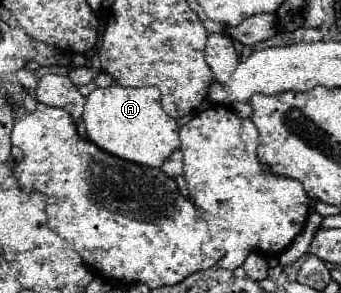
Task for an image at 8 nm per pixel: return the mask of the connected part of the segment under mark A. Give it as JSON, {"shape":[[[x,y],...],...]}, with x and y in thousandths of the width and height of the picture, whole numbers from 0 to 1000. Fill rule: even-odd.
{"shape":[[[328,287],[258,321],[240,416],[258,471],[311,519],[422,567],[475,567],[522,505],[522,423],[469,362],[469,307],[452,294],[370,300]]]}

